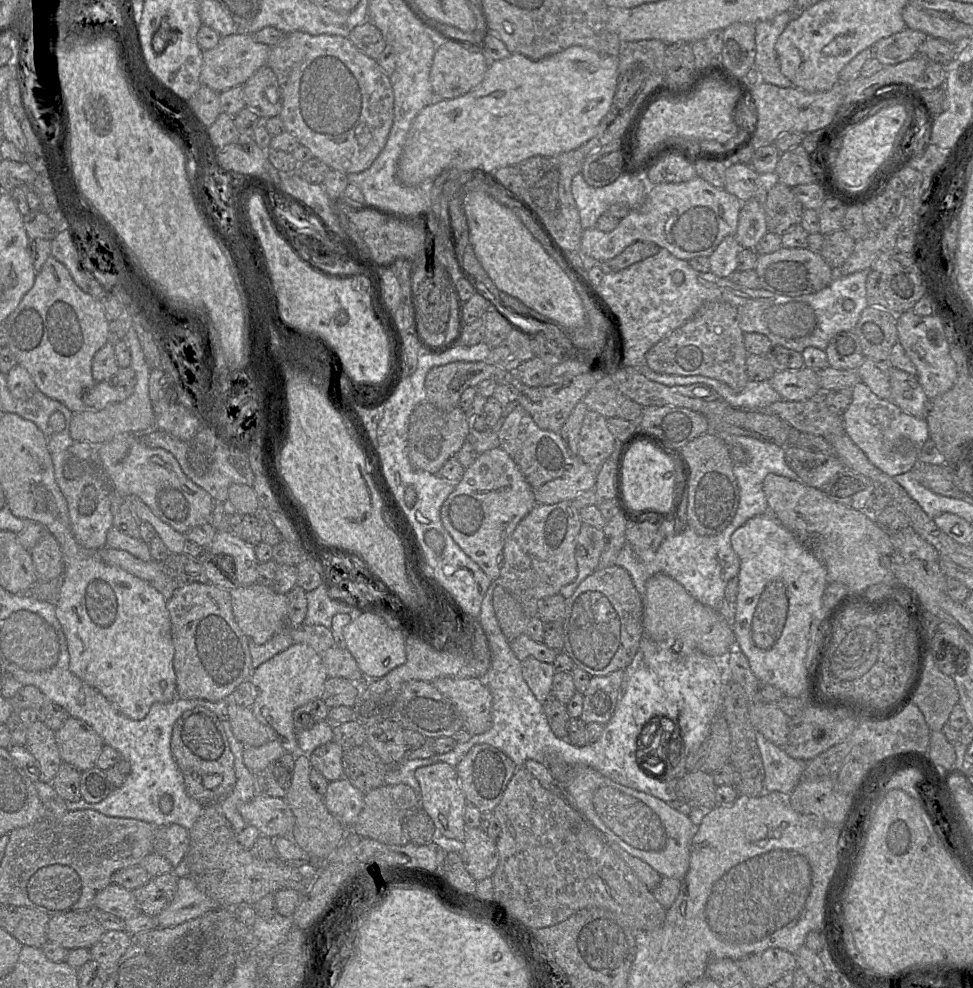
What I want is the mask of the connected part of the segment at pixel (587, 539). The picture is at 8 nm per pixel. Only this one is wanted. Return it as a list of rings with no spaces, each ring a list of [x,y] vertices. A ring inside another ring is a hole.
[[[582,523],[575,547],[577,577],[572,583],[561,588],[560,595],[565,599],[570,598],[579,584],[598,569],[599,559],[603,550],[603,529],[597,529]]]

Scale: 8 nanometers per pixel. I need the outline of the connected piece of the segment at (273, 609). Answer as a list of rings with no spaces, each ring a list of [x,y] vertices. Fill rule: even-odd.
[[[255,583],[230,591],[235,621],[251,642],[264,644],[286,626],[287,596]]]

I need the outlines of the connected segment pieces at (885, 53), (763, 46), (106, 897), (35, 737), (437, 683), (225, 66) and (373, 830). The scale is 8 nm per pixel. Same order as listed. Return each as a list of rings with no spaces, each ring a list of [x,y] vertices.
[[[905,27],[902,31],[877,41],[870,49],[883,66],[893,65],[917,55],[918,48],[928,37],[925,33]]]
[[[783,12],[773,19],[759,21],[754,25],[756,54],[753,82],[763,81],[781,88],[793,86],[791,81],[780,71],[775,44],[795,15],[796,12]]]
[[[110,883],[97,893],[94,907],[111,913],[122,920],[142,913],[133,892],[115,883]]]
[[[38,719],[27,726],[26,749],[39,763],[39,781],[51,783],[62,759],[55,741],[55,732]]]
[[[440,677],[431,684],[456,704],[463,719],[463,729],[471,735],[489,730],[492,695],[484,679]]]
[[[239,32],[221,37],[219,43],[210,50],[203,51],[200,83],[215,92],[223,92],[236,86],[243,86],[256,71],[267,64],[270,48],[256,42],[251,34]]]
[[[383,785],[365,794],[363,809],[351,830],[361,837],[371,838],[384,844],[404,846],[409,843],[409,837],[403,829],[404,819],[420,808],[419,794],[409,785]]]

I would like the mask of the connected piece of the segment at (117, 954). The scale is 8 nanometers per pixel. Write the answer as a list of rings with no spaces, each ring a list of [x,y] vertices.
[[[105,931],[100,940],[89,950],[92,960],[112,969],[130,945],[130,934],[126,931]]]

